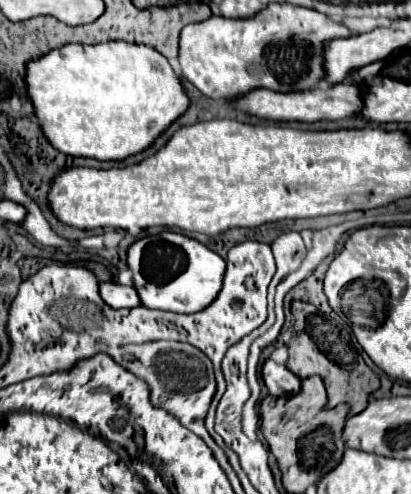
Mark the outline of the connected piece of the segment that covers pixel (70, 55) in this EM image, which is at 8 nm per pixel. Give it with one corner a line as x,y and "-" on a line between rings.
113,40
95,46
67,44
27,64
27,92
47,140
69,156
125,160
149,146
189,108
189,96
169,60
145,44

